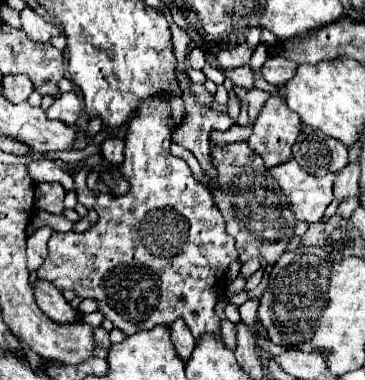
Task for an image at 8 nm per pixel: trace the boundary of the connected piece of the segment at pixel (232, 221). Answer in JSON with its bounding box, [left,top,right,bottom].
[205,142,297,264]

